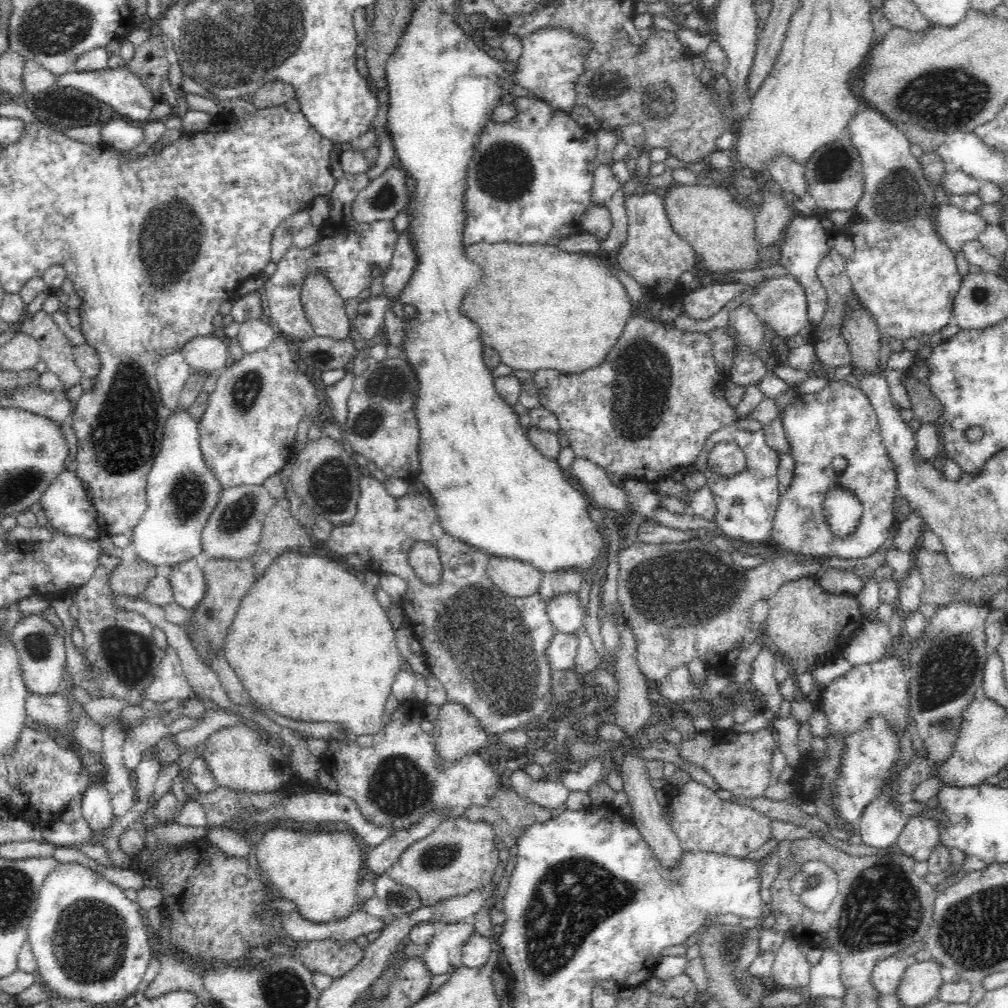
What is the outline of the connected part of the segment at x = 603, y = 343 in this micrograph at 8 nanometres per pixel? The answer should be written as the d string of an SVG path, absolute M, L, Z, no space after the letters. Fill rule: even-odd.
M498 241L494 244L479 242L466 245L463 255L475 266L480 268L480 280L463 294L463 301L459 305L461 314L470 319L479 328L479 336L485 346L491 346L499 355L499 362L508 365L513 371L523 370L530 373L543 369L553 369L558 373L582 373L584 370L595 368L606 360L607 352L615 345L615 341L622 334L633 303L626 293L626 288L614 273L610 271L599 255L589 253L562 252L556 245L542 243L522 244L517 241Z

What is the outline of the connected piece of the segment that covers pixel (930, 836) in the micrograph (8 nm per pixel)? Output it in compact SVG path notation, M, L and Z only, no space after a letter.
M928 816L909 817L897 841L898 847L915 861L928 861L932 850L939 844L939 835Z

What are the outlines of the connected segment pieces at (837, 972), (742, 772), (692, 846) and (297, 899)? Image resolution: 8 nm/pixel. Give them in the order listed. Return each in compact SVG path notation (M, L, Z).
M829 948L823 949L821 960L810 967L809 997L831 996L843 998L844 990L839 980L841 977L841 962L838 953Z
M770 726L753 732L740 733L730 729L710 729L694 734L683 734L681 744L676 745L682 758L702 767L717 781L722 790L746 799L762 798L770 778L772 754L778 747L776 733Z
M693 779L665 791L668 796L672 796L668 807L673 812L673 819L669 825L686 853L708 852L744 859L771 839L769 816L749 805L738 804L736 800L724 800L716 795L716 791L694 782Z
M270 828L258 842L256 858L274 894L293 902L309 923L335 923L362 908L356 890L363 881L365 855L351 832L340 828L326 832Z

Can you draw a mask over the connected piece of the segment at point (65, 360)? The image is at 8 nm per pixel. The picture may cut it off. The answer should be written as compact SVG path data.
M43 308L38 310L32 316L25 316L18 325L20 333L27 334L28 336L36 339L39 347L41 348L41 360L47 365L47 370L54 373L60 379L62 386L66 391L76 386L83 379L80 368L76 365L73 348L75 347L70 343L70 335L62 332L52 319L52 315L47 313Z

